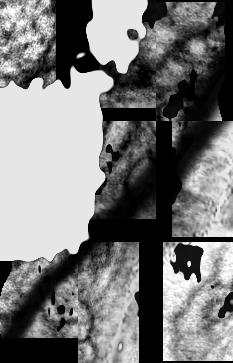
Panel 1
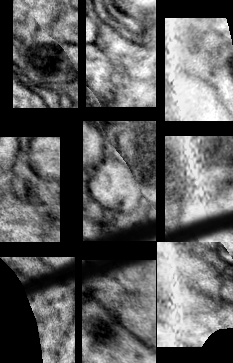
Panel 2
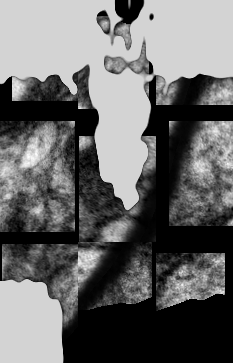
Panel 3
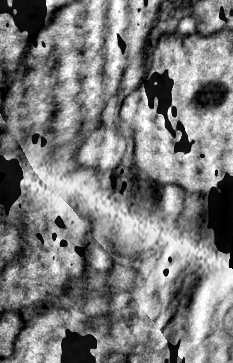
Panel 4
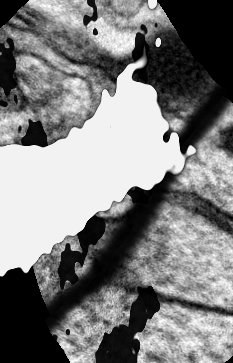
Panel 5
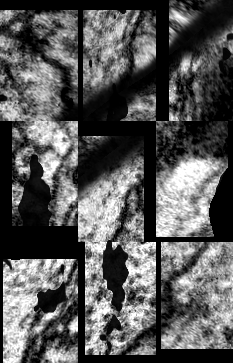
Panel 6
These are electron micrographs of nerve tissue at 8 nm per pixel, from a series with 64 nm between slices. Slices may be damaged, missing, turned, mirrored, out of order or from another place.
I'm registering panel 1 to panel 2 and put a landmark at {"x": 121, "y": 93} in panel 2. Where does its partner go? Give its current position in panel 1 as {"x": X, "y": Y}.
{"x": 88, "y": 287}

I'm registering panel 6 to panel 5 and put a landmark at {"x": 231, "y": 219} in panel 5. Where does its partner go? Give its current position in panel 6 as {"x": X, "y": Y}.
{"x": 40, "y": 345}

